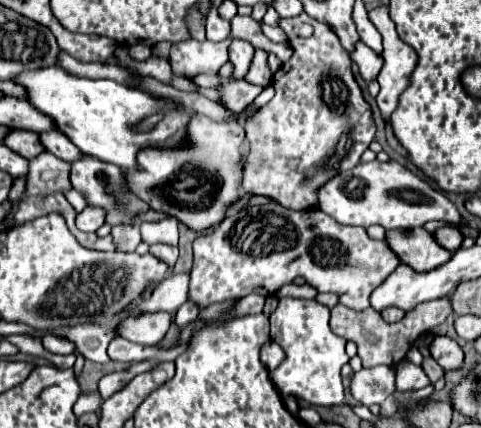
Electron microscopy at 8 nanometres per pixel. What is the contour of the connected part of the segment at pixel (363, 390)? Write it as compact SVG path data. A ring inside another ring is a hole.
M363 368L351 378L351 396L363 404L381 404L389 394L395 392L395 372L393 368Z

